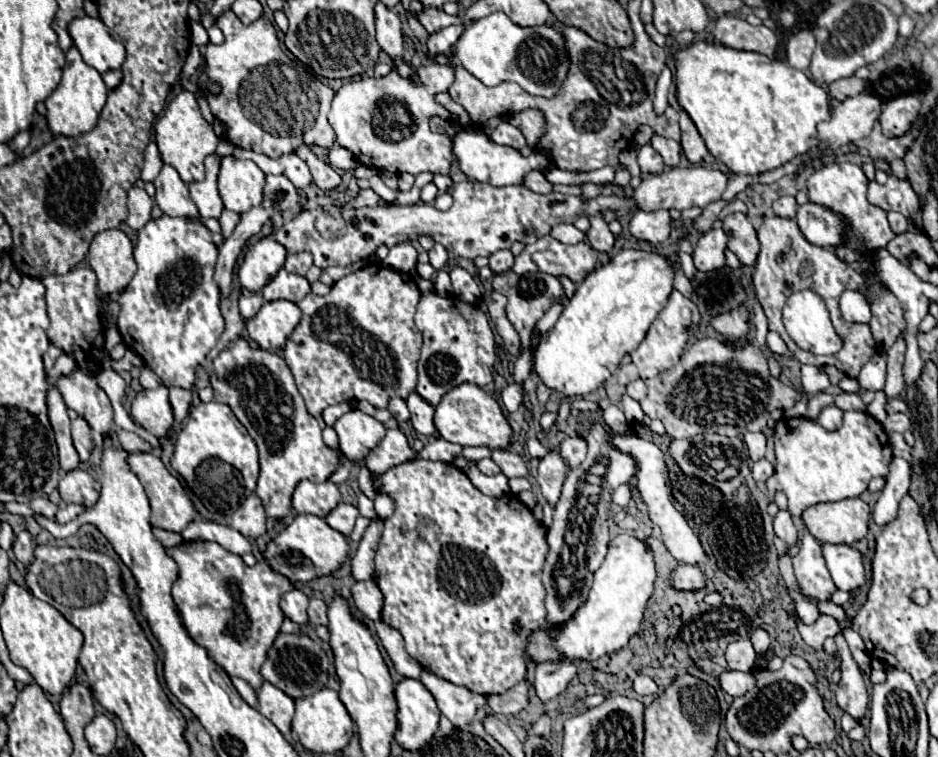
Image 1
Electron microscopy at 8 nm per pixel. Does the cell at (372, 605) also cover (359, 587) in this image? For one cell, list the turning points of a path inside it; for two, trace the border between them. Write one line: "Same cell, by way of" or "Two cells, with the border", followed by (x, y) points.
Same cell, by way of (365, 596)

